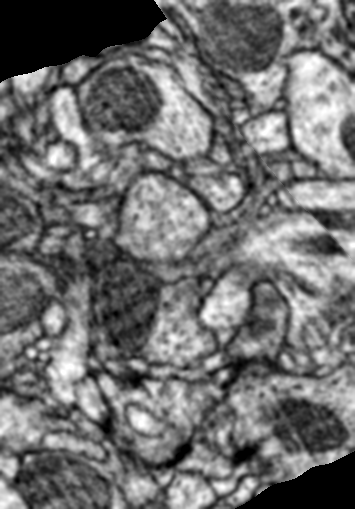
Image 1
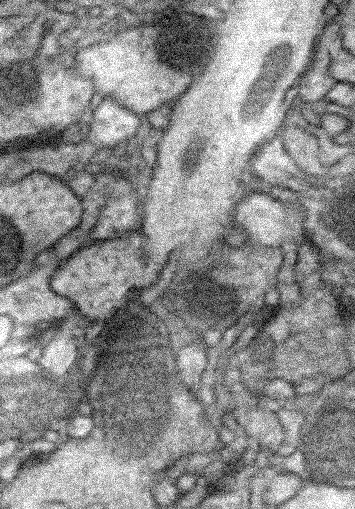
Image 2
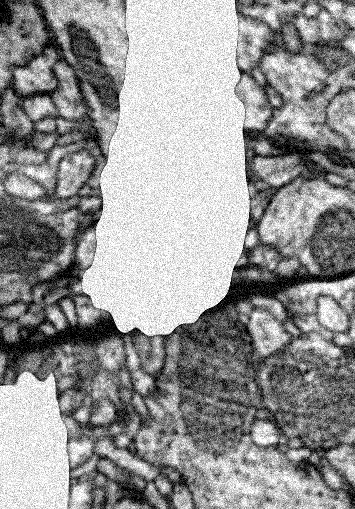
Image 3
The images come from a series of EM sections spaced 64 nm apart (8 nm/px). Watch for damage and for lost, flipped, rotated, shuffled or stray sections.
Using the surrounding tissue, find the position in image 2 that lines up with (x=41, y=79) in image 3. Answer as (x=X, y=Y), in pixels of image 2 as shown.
(x=341, y=70)

